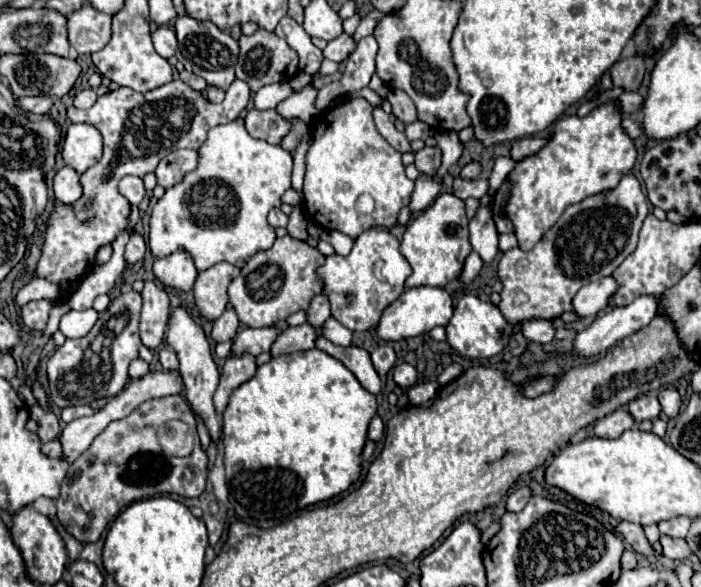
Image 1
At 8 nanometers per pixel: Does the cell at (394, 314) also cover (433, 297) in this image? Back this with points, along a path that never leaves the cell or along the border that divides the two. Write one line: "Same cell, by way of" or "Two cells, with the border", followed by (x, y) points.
Same cell, by way of (409, 306)

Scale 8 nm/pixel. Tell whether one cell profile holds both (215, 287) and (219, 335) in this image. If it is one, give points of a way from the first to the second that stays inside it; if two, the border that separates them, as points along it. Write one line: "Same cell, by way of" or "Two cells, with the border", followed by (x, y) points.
Two cells, with the border (214, 321), (220, 318), (220, 316), (226, 311), (226, 308), (229, 305)

